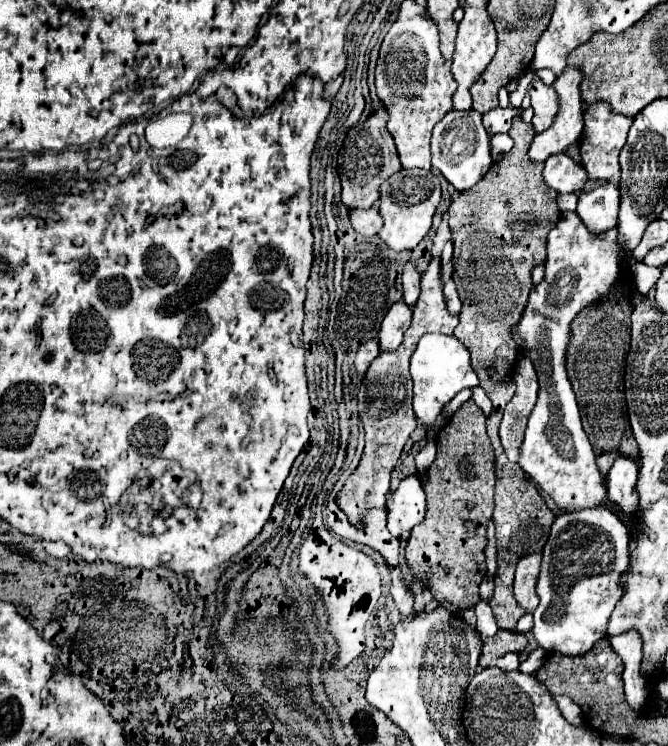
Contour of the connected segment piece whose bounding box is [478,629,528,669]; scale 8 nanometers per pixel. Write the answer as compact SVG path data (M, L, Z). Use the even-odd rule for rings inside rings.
M498 629L498 633L494 637L488 637L484 639L484 647L482 647L482 655L480 655L480 661L478 665L484 669L488 665L492 665L498 657L510 653L510 651L522 651L526 647L528 639L522 637L522 635L512 635L512 631L502 631Z

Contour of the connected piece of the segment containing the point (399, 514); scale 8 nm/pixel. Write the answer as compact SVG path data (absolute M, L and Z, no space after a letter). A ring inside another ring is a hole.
M406 475L400 485L390 493L388 501L388 529L392 535L410 531L426 513L424 489L418 475Z

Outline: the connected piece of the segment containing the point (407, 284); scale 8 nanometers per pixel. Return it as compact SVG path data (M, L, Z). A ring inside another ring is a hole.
M408 261L404 267L402 285L404 285L404 301L410 307L414 307L420 295L420 271L416 271L416 265L412 261Z

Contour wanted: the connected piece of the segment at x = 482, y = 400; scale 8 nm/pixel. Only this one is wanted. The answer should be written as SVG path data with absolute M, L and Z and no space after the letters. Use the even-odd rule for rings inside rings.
M478 387L478 389L472 389L474 391L474 395L472 395L472 399L476 401L476 405L480 407L480 411L484 413L484 417L488 419L490 417L490 413L492 413L492 401L488 399L488 395L484 393L484 389L482 387Z

